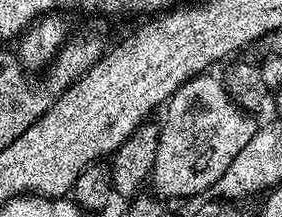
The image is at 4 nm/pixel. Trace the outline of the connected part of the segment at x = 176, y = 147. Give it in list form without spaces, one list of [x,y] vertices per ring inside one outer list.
[[[202,74],[199,76],[194,76],[192,79],[188,80],[183,86],[179,88],[179,90],[172,96],[172,98],[166,103],[165,109],[165,120],[160,123],[160,138],[159,138],[159,147],[156,151],[155,158],[155,166],[150,175],[150,185],[153,188],[152,191],[162,199],[168,200],[167,198],[187,198],[189,196],[195,196],[207,189],[209,191],[216,187],[216,184],[226,173],[228,166],[230,166],[231,162],[238,157],[238,154],[241,150],[243,150],[244,146],[247,146],[247,142],[251,140],[251,138],[255,135],[258,130],[259,124],[258,121],[254,121],[254,118],[250,113],[242,110],[236,103],[234,103],[233,99],[230,97],[224,83],[217,77],[213,77],[213,74]]]

